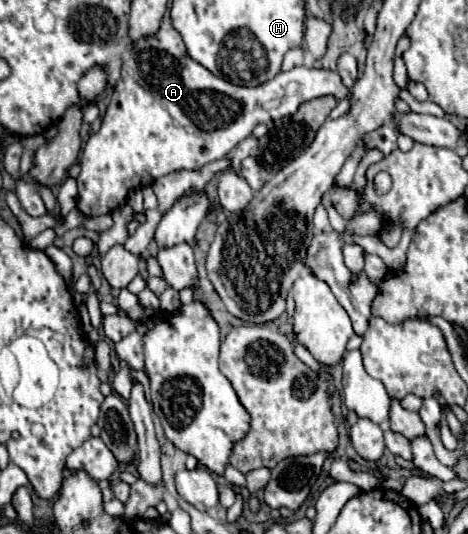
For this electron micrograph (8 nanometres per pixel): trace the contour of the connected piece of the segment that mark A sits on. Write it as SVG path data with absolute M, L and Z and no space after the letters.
M165 16L159 32L155 32L155 36L143 36L143 40L135 40L123 58L121 78L113 88L101 128L99 132L89 136L83 148L83 156L79 160L81 172L77 176L79 184L77 208L83 212L83 216L111 214L113 210L125 204L131 188L151 186L157 178L169 172L195 170L227 156L243 138L247 138L253 132L253 128L259 122L291 116L307 100L327 94L341 100L349 96L349 92L351 90L343 86L337 72L305 66L293 68L289 72L279 72L273 80L255 88L235 86L223 78L213 76L207 68L191 60L189 54L185 52L181 34L171 26L169 16Z

